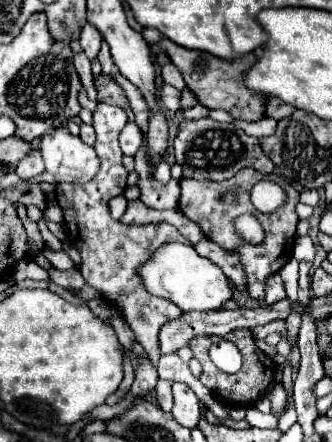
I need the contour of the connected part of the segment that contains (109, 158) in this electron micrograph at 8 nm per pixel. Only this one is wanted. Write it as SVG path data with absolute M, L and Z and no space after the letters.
M99 103L93 113L93 127L97 133L95 151L101 157L101 167L95 179L91 179L85 185L71 185L71 183L59 183L57 185L57 203L63 209L63 221L69 231L71 245L81 255L81 275L85 277L87 285L101 291L101 297L111 303L117 311L121 311L123 319L135 333L137 341L147 351L153 365L159 361L159 343L157 333L161 325L167 319L179 317L181 311L171 303L169 299L159 299L151 295L141 279L139 279L139 267L141 263L147 263L151 255L163 245L163 243L183 243L189 245L189 241L169 223L147 223L147 225L125 225L121 221L111 219L109 215L109 199L115 195L121 195L125 191L127 181L127 169L121 163L123 151L119 147L119 131L125 127L127 115L121 107L113 107L107 103Z

